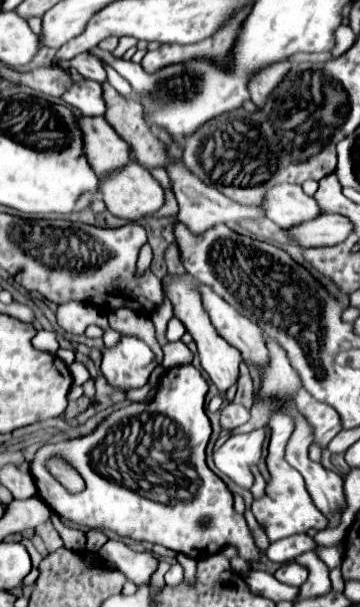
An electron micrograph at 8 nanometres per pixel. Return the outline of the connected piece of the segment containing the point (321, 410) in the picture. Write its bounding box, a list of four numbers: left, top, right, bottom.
[296,388,342,448]

